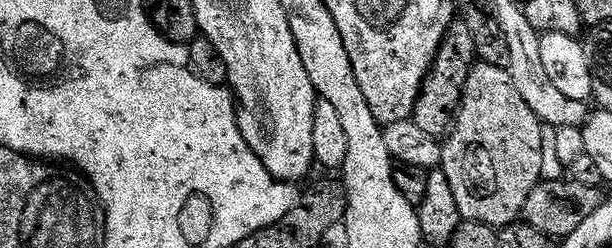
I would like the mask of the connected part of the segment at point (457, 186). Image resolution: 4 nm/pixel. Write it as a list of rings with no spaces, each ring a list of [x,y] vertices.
[[[478,63],[473,66],[473,70],[467,79],[465,90],[461,96],[461,105],[457,108],[457,116],[453,118],[453,128],[449,130],[441,146],[441,164],[439,166],[439,169],[447,175],[452,194],[455,195],[456,206],[459,207],[459,211],[461,212],[462,221],[483,223],[484,225],[490,225],[492,229],[501,231],[506,225],[511,225],[522,220],[525,212],[525,204],[531,195],[531,191],[535,191],[535,187],[541,184],[543,180],[541,175],[543,171],[543,147],[547,140],[547,133],[545,134],[544,132],[546,133],[546,130],[535,115],[535,111],[531,111],[531,107],[527,107],[523,95],[519,95],[519,87],[515,87],[508,69],[500,69],[494,65],[484,63]]]

